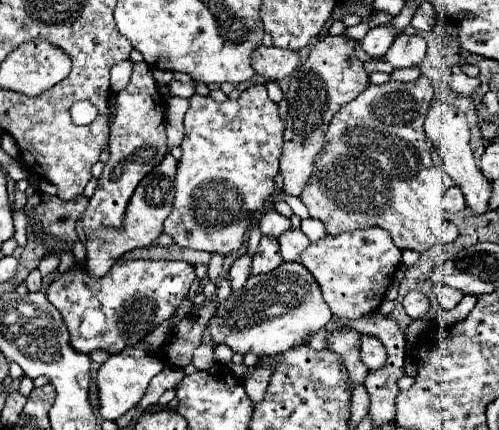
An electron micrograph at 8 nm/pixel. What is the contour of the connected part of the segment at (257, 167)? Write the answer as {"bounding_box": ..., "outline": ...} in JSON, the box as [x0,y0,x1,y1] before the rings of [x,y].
{"bounding_box":[164,85,284,255],"outline":[[[252,85],[242,91],[242,95],[226,103],[216,103],[212,97],[192,95],[188,113],[184,117],[184,139],[182,139],[182,157],[176,171],[176,195],[174,205],[164,221],[164,233],[174,239],[176,245],[210,251],[220,255],[230,255],[244,245],[248,227],[256,227],[260,217],[256,213],[272,205],[272,195],[276,189],[278,159],[282,153],[284,121],[280,119],[278,105],[268,97],[264,85]]]}

